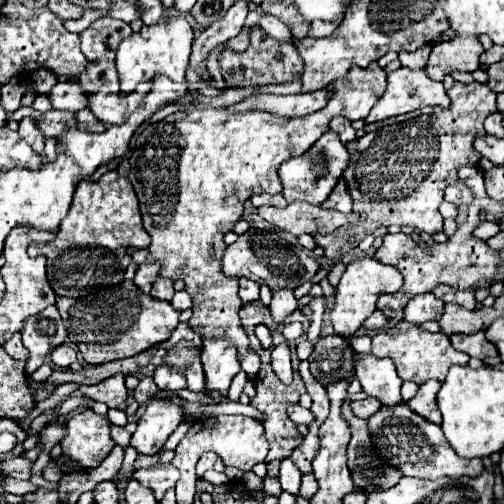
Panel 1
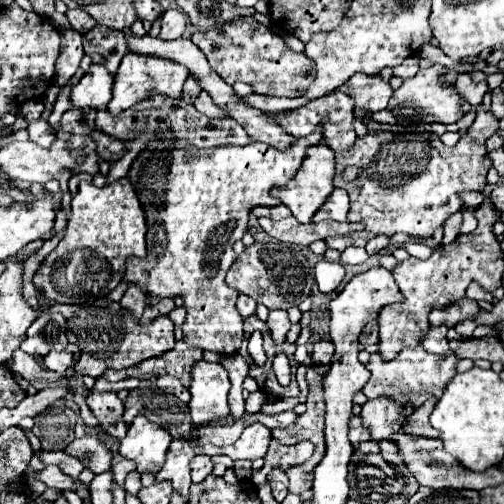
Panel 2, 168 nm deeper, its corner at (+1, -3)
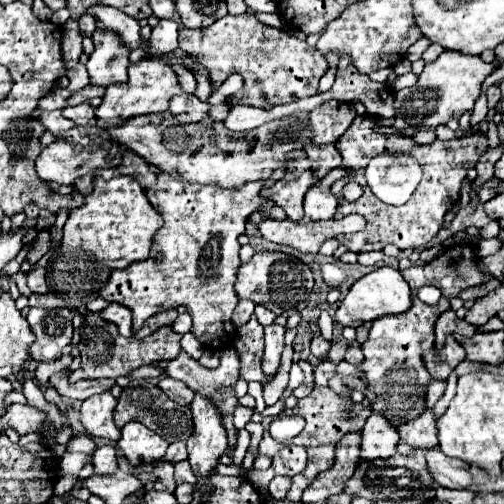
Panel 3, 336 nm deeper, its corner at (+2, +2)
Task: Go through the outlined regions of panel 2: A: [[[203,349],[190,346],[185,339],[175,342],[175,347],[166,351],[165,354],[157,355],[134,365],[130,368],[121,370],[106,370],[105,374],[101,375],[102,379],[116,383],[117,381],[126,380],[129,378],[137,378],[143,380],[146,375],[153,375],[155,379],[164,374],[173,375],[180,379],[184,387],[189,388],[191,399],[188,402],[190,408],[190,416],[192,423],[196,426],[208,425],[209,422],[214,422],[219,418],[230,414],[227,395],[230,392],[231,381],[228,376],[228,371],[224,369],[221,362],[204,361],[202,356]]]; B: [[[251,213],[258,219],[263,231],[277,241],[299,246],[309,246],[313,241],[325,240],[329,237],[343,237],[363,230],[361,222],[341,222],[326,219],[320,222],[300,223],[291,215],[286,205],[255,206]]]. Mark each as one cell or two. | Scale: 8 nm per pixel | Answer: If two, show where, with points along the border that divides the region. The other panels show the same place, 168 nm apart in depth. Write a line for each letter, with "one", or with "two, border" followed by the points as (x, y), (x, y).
A: two, border (202, 359), (199, 359), (191, 369), (189, 387)
B: two, border (290, 215), (278, 219), (272, 219), (268, 216), (258, 217)

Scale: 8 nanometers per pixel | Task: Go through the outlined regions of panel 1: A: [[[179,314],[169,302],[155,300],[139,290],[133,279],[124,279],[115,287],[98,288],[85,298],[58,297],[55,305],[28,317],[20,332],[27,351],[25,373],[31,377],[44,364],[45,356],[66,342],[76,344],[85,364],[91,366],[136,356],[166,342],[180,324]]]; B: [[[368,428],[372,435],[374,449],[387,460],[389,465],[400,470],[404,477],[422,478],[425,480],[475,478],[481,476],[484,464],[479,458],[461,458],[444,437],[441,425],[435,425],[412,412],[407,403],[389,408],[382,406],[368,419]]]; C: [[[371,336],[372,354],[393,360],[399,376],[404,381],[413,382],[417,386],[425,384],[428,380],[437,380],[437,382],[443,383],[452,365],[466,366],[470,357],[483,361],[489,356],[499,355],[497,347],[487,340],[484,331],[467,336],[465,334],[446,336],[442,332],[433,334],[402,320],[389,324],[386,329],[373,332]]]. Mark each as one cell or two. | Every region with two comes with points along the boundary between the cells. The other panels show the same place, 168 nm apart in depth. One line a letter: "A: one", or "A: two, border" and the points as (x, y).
A: two, border (55, 305), (67, 330), (68, 341)
B: one
C: two, border (450, 336), (448, 338), (450, 343), (469, 357)

